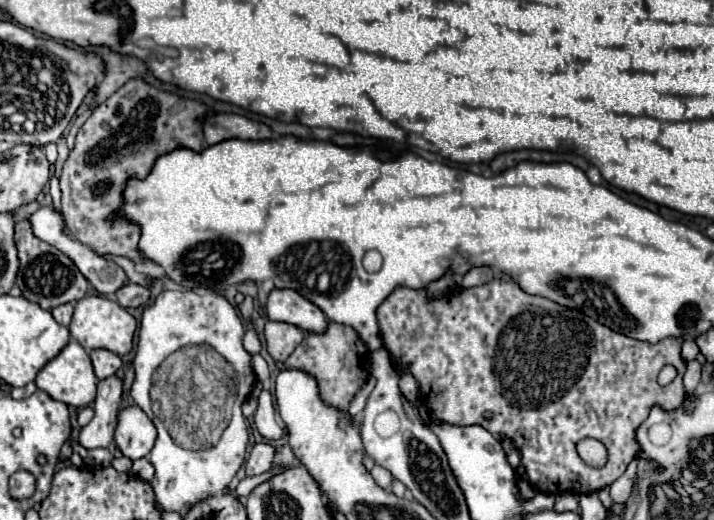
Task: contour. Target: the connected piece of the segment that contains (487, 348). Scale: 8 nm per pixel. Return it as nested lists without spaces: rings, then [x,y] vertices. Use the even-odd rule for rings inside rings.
[[[494,278],[482,286],[464,288],[440,298],[428,298],[426,288],[410,290],[398,286],[378,306],[376,318],[394,364],[402,366],[402,372],[408,370],[414,374],[430,412],[442,422],[480,424],[490,432],[508,436],[522,454],[530,482],[544,494],[572,492],[580,496],[612,484],[638,456],[640,444],[634,434],[650,410],[654,406],[676,410],[684,398],[682,376],[686,364],[680,356],[682,338],[664,338],[654,346],[626,338],[578,310],[526,294],[514,280]],[[666,364],[672,364],[678,376],[672,384],[660,386],[656,378]],[[486,412],[492,412],[490,420],[484,418]],[[584,438],[604,442],[608,448],[608,464],[604,468],[592,468],[578,456],[576,444]]]

